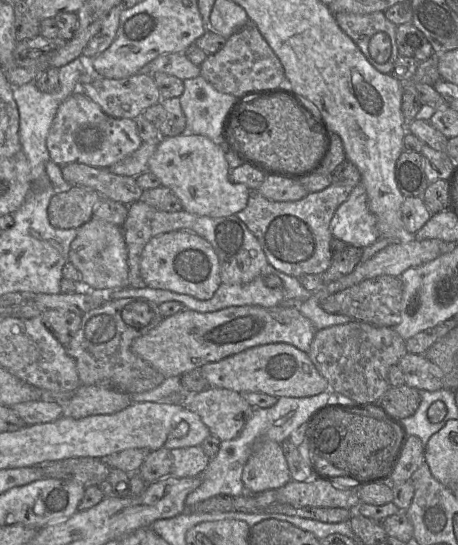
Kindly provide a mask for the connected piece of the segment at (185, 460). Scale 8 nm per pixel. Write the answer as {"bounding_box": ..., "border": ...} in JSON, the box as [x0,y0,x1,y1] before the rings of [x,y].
{"bounding_box":[169,446,210,477],"border":[[[200,446],[176,448],[171,451],[173,464],[169,476],[196,477],[206,469],[210,458]]]}

